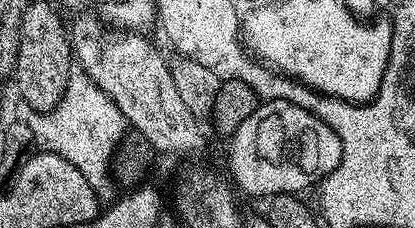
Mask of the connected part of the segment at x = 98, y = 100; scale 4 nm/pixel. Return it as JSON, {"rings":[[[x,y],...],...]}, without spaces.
{"rings":[[[75,73],[67,83],[61,101],[52,111],[28,110],[26,114],[25,122],[29,129],[33,129],[36,144],[46,154],[65,157],[69,165],[81,169],[81,177],[95,187],[95,194],[100,200],[116,198],[117,184],[113,178],[111,159],[115,155],[115,146],[127,134],[129,124],[111,96],[105,94],[87,74]]]}

